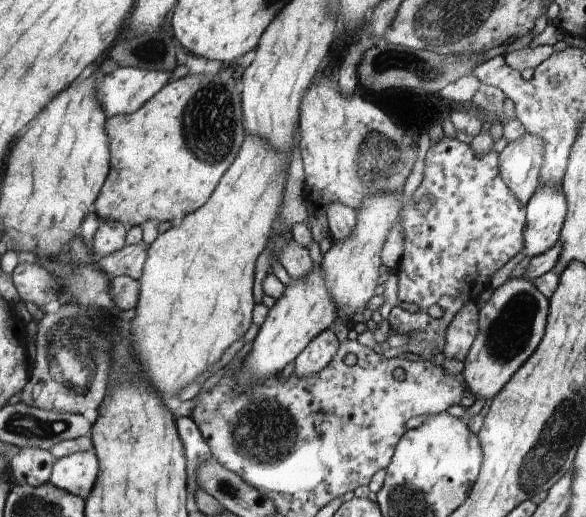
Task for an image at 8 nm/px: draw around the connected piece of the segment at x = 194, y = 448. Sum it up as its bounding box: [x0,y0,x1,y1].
[178,416,212,500]

